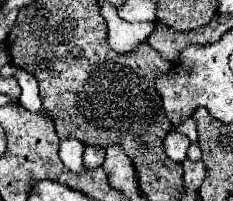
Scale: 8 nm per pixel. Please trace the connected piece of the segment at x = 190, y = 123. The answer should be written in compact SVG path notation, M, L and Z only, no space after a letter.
M189 117L187 121L183 121L183 123L177 127L177 131L183 133L183 135L187 135L191 143L197 143L197 125L195 125L195 119L193 119L193 117Z

